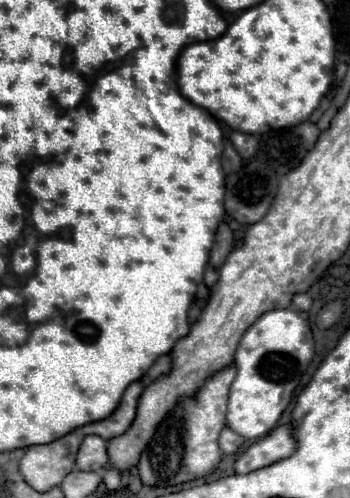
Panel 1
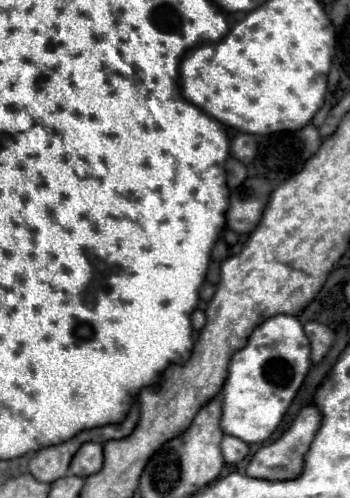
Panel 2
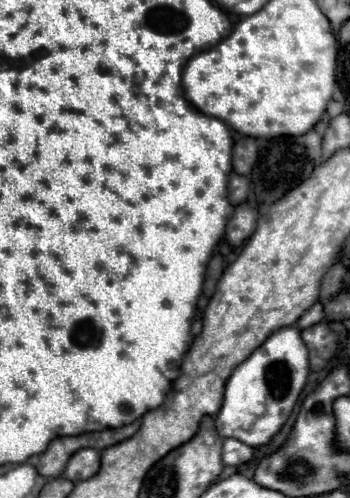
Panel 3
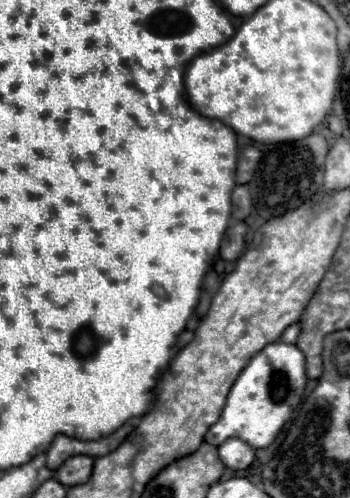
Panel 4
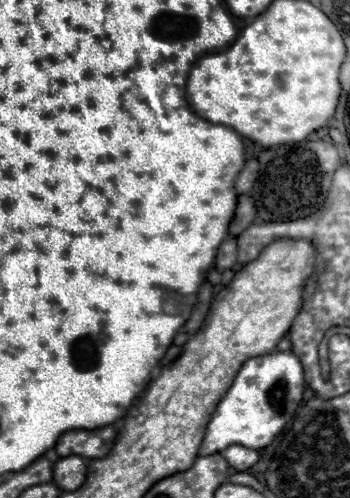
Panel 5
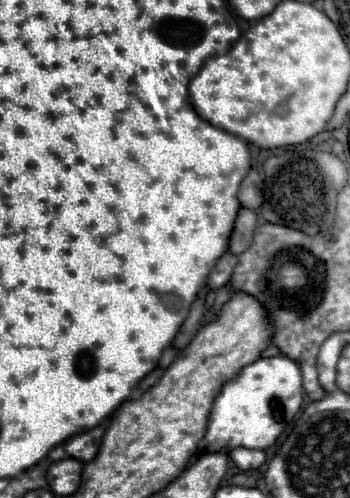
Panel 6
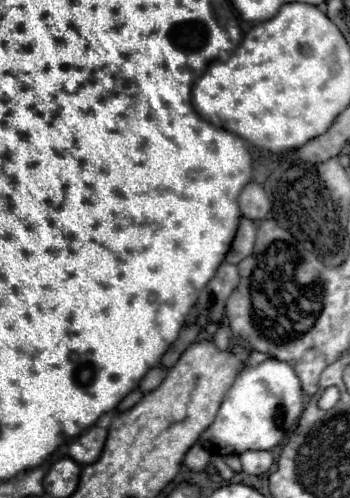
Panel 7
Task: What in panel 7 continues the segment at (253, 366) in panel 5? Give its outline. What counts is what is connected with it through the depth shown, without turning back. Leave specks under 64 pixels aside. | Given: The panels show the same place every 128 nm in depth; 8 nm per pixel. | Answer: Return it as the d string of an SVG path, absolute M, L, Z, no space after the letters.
M264 360L258 366L246 368L238 374L236 382L224 396L224 402L216 414L216 420L200 436L200 444L218 456L242 454L246 450L272 450L284 438L284 434L296 424L304 410L300 380L290 364L282 360Z

